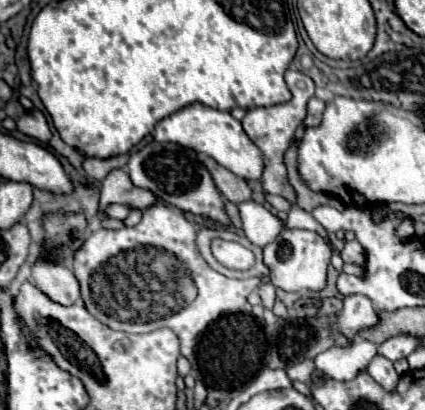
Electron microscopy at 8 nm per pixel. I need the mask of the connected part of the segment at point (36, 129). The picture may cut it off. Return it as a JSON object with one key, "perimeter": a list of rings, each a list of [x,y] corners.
{"perimeter":[[[32,110],[32,112],[24,112],[18,120],[16,120],[16,126],[18,126],[18,132],[30,136],[30,138],[36,138],[40,142],[48,142],[50,140],[50,130],[48,130],[48,124],[46,124],[46,118],[40,110]]]}

